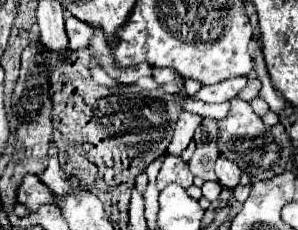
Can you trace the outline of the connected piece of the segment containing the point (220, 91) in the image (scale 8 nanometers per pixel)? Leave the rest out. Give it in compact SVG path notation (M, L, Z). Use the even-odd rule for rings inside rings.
M226 79L224 83L202 87L194 95L194 99L200 99L204 103L224 103L224 101L236 97L244 87L246 87L246 79Z

